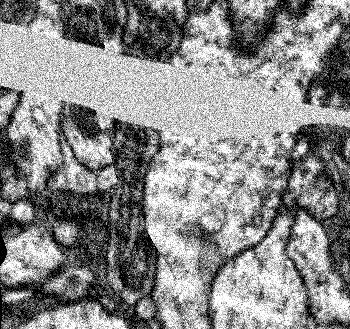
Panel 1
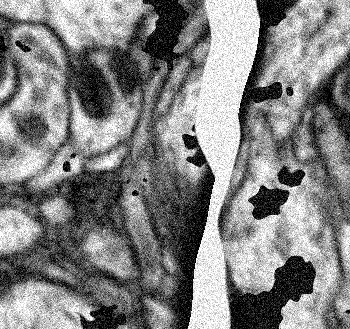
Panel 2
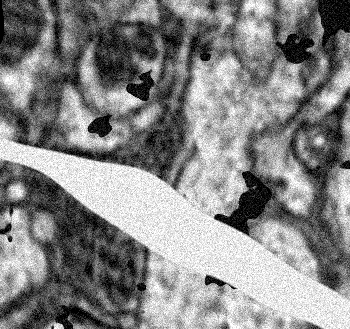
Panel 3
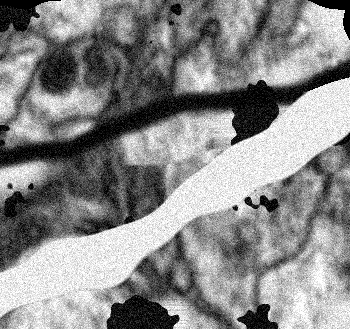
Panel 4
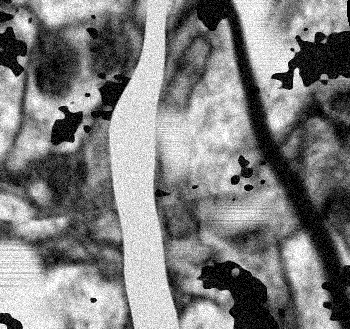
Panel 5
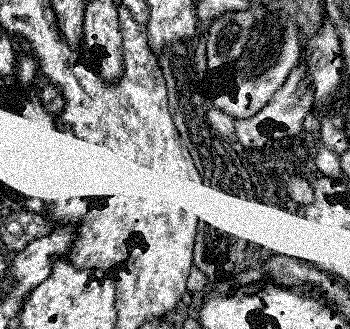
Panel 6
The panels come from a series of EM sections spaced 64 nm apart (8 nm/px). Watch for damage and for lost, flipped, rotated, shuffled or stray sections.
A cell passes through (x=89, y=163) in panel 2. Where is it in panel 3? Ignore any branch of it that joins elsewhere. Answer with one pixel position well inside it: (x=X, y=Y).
(x=151, y=114)

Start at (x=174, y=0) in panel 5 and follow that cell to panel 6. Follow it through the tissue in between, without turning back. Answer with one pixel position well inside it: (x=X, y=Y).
(x=219, y=0)

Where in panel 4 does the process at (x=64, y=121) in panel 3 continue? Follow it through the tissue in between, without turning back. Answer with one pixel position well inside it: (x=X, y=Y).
(x=26, y=128)

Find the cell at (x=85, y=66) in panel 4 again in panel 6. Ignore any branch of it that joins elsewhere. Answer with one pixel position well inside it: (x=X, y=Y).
(x=250, y=56)

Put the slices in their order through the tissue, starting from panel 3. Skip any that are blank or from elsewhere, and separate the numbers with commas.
3, 6, 1, 4, 5, 2

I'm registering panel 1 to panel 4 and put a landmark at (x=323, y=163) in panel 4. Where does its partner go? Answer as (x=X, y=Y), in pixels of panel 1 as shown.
(x=323, y=144)

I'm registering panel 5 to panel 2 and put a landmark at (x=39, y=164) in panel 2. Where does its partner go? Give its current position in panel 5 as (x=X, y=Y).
(x=7, y=147)

